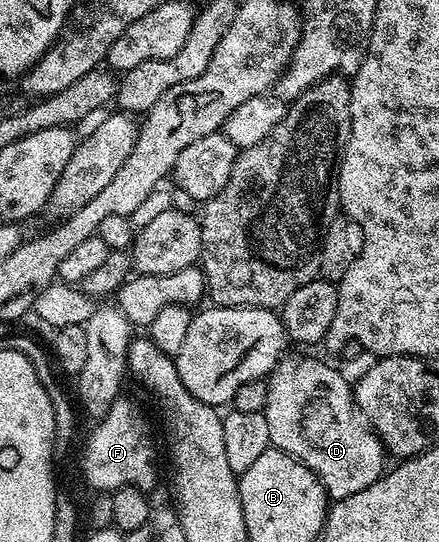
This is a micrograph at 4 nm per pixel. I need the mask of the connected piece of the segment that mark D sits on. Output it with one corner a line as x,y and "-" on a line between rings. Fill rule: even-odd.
284,356
273,372
266,378
267,398
262,413
269,423
269,439
272,446
282,453
296,457
317,475
328,498
340,501
357,491
365,491
385,472
383,464
389,461
381,439
363,418
363,412
355,405
352,382
346,381
337,370
315,357

